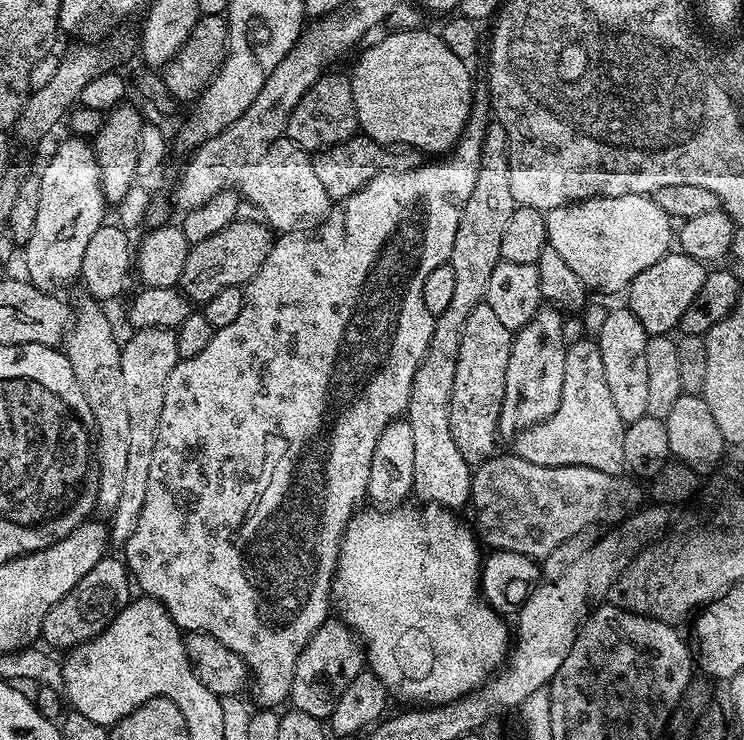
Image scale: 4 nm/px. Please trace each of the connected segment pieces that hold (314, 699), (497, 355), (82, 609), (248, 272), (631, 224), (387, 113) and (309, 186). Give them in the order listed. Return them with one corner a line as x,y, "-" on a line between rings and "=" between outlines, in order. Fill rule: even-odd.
339,618
324,620
310,642
306,642
298,658
298,666
294,666
291,707
322,722
327,721
334,706
338,706
338,698
342,698
342,690
346,690
346,686
354,682
356,675
365,671
365,668
366,657
361,641
347,628
344,621
=
485,303
474,306
466,318
466,326
462,326
448,418
454,446
458,446
469,466
480,464
497,451
500,411
506,390
506,362
510,362
513,335
=
105,554
98,562
94,562
92,569
82,577
82,582
78,582
78,586
74,586
74,590
70,590
66,598
50,606
40,627
43,643
49,649
71,650
85,644
87,640
93,640
127,606
134,592
134,584
130,579
128,565
119,555
112,555
=
237,218
230,226
226,226
226,230
218,230
218,234
206,238
206,242
198,242
189,247
178,288
193,305
202,306
214,298
218,290
247,285
254,274
262,270
262,262
266,262
266,254
270,254
272,249
273,229
259,219
244,219
=
651,195
591,196
588,200
577,200
574,204
558,206
546,215
548,247
558,250
558,255
565,260
566,266
570,266
570,270
578,274
585,288
593,293
623,293
628,283
638,278
638,274
642,274
646,266
654,266
654,262
658,262
658,258
662,258
674,244
674,221
=
389,31
388,36
382,37
377,44
370,45
357,58
356,65
350,71
354,110
358,114
359,131
379,144
405,144
420,152
444,154
455,149
464,133
468,116
472,113
472,72
466,61
458,58
458,54
453,54
439,34
428,31
=
287,138
274,141
257,160
244,167
238,181
238,191
280,234
315,228
327,216
330,207
326,190
322,190
322,182
318,182
318,174
314,174
312,156

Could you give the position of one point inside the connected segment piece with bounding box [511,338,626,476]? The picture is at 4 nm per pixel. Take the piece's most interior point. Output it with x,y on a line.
585,430

